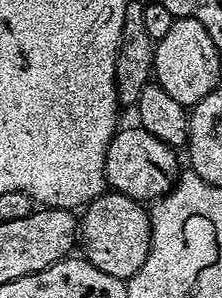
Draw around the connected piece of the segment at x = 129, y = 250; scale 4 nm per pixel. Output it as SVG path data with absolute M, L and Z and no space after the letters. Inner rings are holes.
M107 190L86 205L82 212L77 233L78 247L83 247L82 255L97 266L97 270L105 270L105 274L113 274L113 278L124 282L130 280L137 270L141 270L149 254L151 217L148 209L138 200Z

